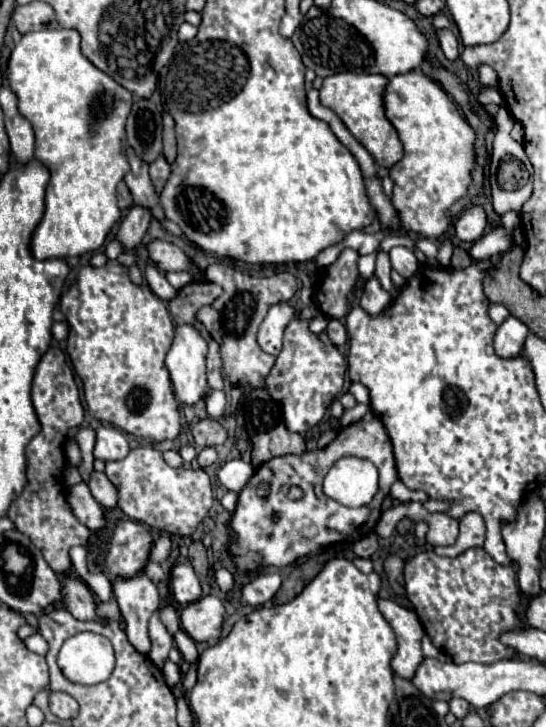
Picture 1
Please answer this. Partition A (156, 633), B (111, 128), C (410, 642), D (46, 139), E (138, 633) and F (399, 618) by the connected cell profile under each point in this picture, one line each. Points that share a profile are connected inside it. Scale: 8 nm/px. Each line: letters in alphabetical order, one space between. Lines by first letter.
A
B D
C F
E

